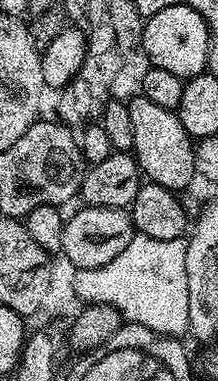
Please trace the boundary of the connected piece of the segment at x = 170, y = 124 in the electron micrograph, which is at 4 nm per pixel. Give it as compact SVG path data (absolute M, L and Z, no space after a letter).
M136 96L133 102L127 103L130 121L134 127L134 144L131 153L140 166L141 175L154 184L162 184L162 188L183 192L192 181L197 181L194 164L194 139L182 128L182 120L175 110L158 108L158 104L150 104L143 96Z

